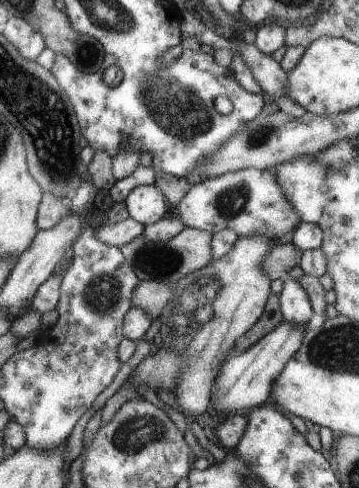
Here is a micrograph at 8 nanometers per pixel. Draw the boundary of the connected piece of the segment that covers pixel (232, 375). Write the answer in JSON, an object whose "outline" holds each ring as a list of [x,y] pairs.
{"outline":[[[279,322],[275,329],[268,331],[259,341],[242,351],[239,355],[227,357],[221,363],[221,369],[215,377],[213,389],[210,393],[210,404],[217,415],[221,413],[242,413],[243,409],[252,409],[263,405],[267,397],[270,397],[272,381],[283,369],[287,360],[300,346],[305,327]]]}

